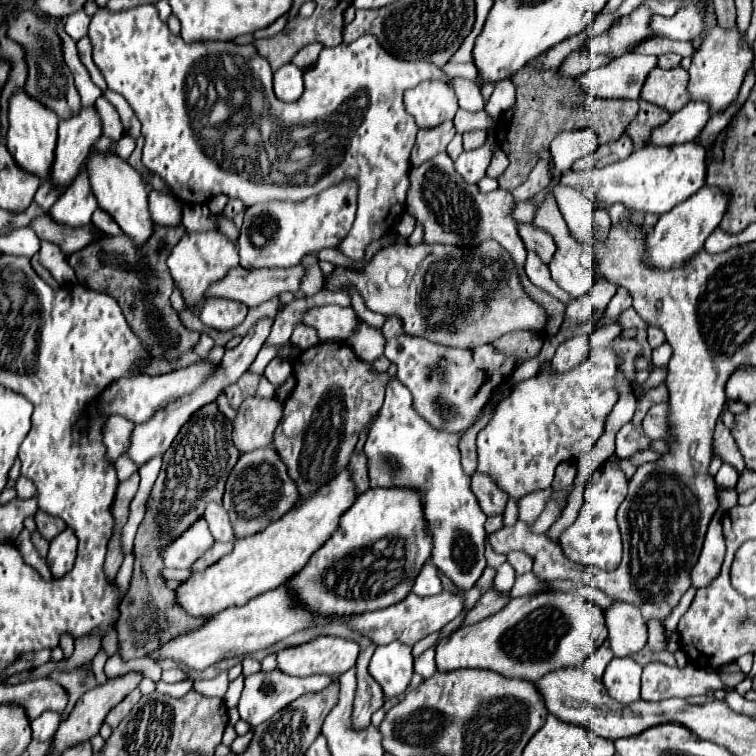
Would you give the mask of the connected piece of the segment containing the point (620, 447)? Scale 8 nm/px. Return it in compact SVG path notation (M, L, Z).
M631 422L625 424L616 434L615 454L621 460L629 460L633 454L637 454L637 450L647 450L649 446L651 446L651 440L645 436L643 428L633 426Z

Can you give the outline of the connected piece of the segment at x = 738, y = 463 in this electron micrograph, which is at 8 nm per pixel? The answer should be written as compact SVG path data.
M721 422L715 428L715 436L713 436L713 456L719 456L721 462L733 466L741 478L745 469L745 462L741 458L741 452L737 450L737 444L733 442L733 436L729 434L729 428L725 428Z

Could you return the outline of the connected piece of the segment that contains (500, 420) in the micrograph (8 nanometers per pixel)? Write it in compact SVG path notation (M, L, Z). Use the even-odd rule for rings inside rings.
M617 336L607 348L591 350L589 356L579 366L575 366L565 374L537 374L535 378L521 382L511 392L511 396L507 396L503 402L497 404L497 410L489 426L485 426L485 430L481 430L481 434L477 436L477 454L479 454L477 472L487 474L513 500L521 500L523 496L537 490L547 490L551 486L555 468L561 462L577 460L597 444L599 436L605 432L607 416L611 414L613 406L619 400L619 390L615 386L617 370L621 370L629 380L629 384L633 384L637 372L635 360L639 356L641 346L633 338Z

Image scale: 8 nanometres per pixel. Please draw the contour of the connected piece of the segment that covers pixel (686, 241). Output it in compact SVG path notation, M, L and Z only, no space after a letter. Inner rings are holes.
M703 186L697 194L677 204L671 212L663 214L657 226L647 234L647 258L651 266L673 268L683 266L687 258L693 258L703 248L707 236L721 224L723 214L729 208L729 194L715 186Z

